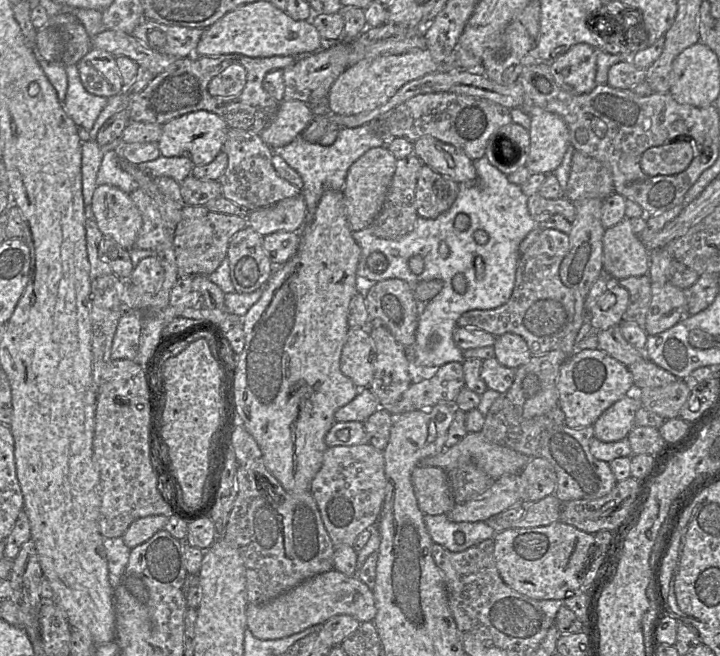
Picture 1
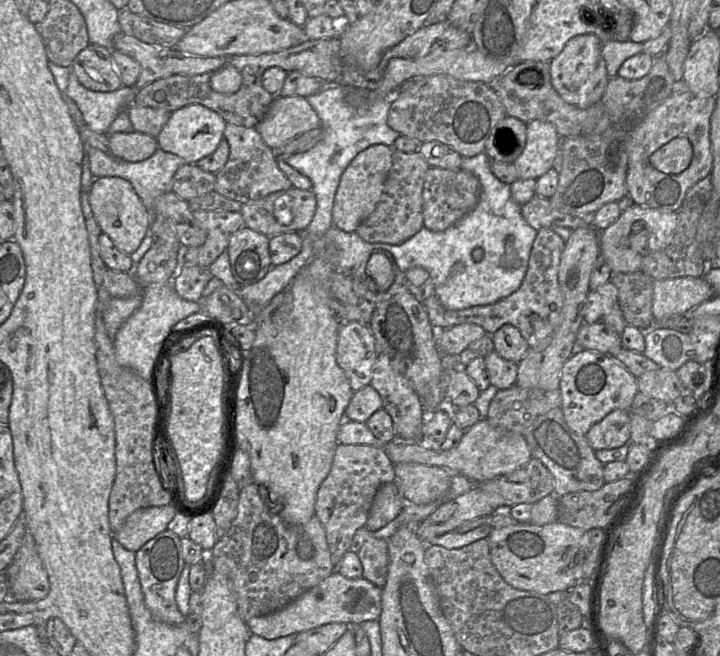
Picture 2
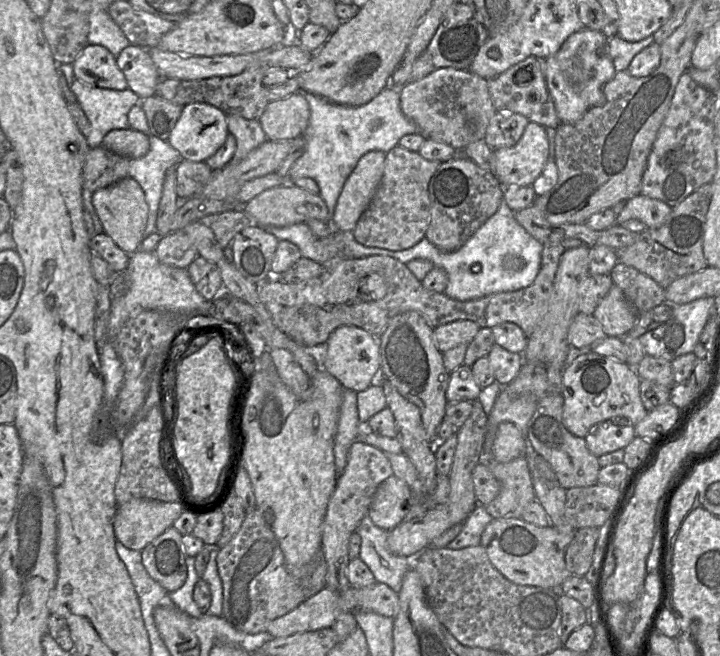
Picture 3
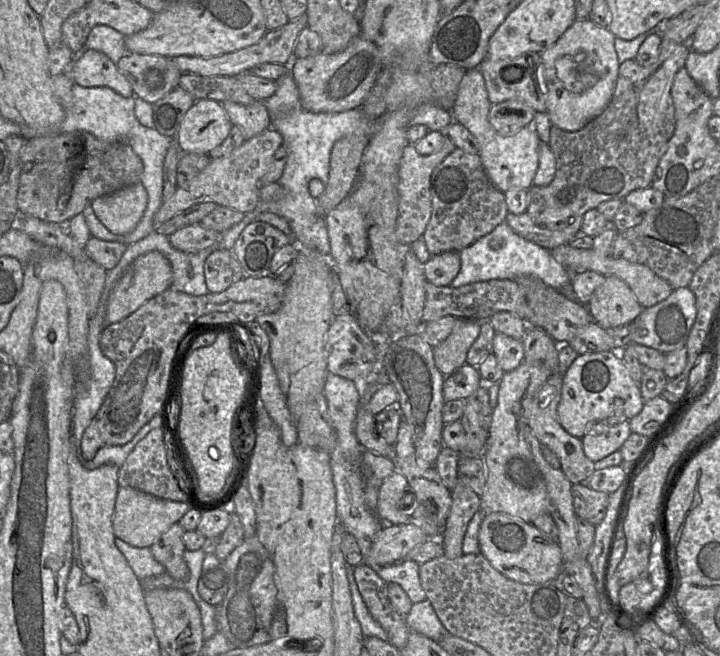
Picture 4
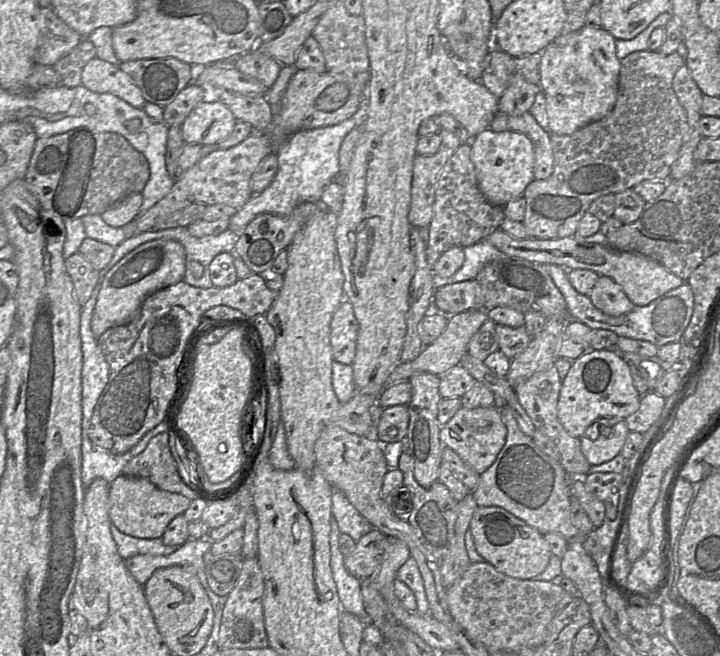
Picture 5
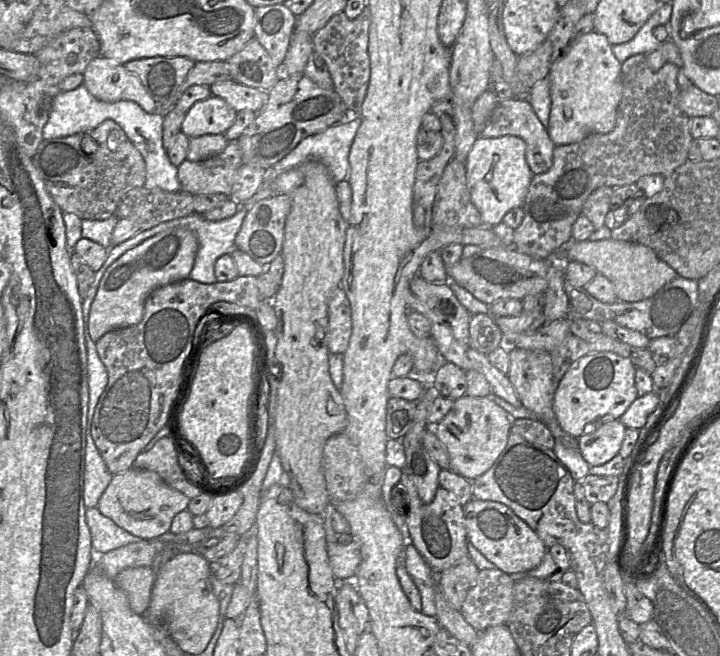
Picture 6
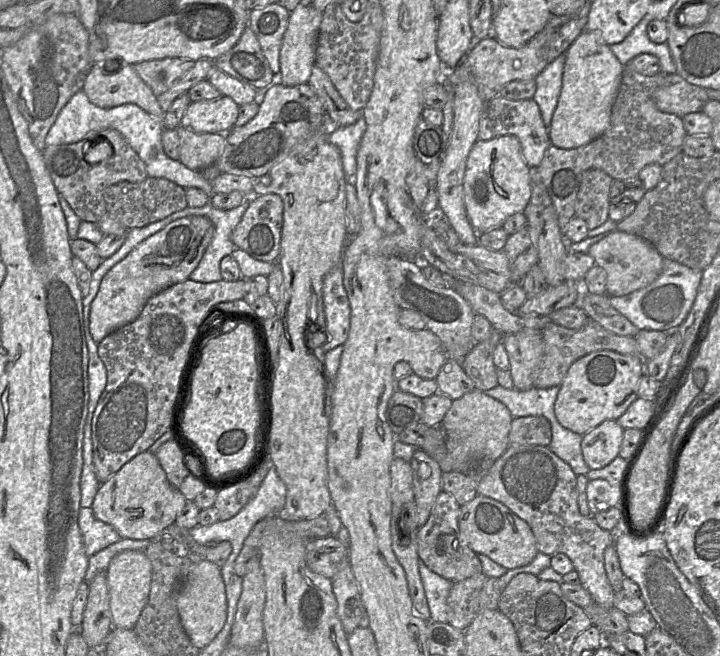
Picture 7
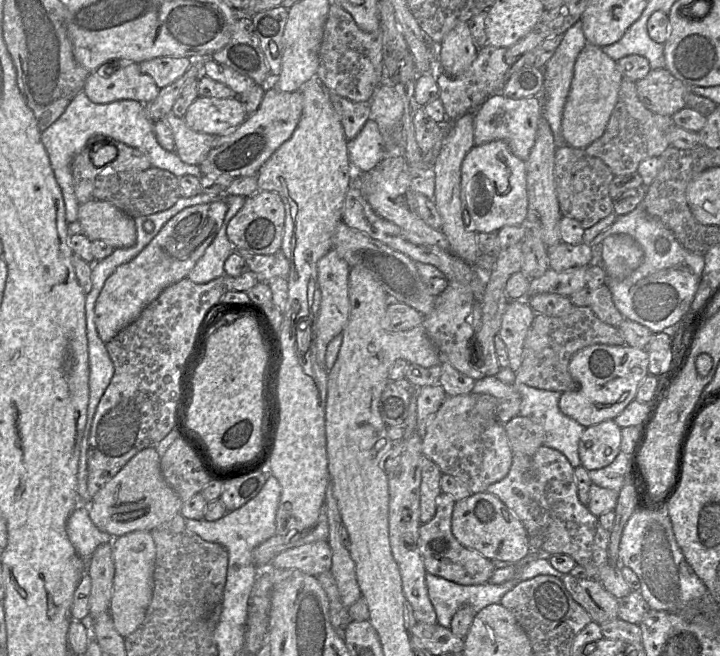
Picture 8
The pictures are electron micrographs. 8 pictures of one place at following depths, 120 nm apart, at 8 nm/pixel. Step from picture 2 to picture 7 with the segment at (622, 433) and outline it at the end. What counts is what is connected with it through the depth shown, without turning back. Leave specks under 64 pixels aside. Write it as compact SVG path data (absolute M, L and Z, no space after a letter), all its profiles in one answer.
M605 420L582 436L581 449L589 469L602 469L619 456L624 428L616 420Z

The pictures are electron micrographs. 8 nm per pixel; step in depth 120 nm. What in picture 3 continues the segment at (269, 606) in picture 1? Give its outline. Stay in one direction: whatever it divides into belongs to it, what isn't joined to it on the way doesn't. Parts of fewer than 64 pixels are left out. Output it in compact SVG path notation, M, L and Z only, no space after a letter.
M375 583L364 588L349 587L344 592L336 592L324 587L316 595L309 597L295 609L287 614L274 619L267 627L273 638L288 637L297 633L331 628L337 616L344 612L356 613L357 611L370 611L376 614L395 618L399 612L399 596L392 588L384 583Z

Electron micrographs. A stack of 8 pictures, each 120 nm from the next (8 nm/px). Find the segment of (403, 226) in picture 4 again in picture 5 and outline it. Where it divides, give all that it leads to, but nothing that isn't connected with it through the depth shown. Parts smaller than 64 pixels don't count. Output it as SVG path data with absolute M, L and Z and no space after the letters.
M439 129L441 144L433 155L416 155L413 160L411 200L408 221L412 227L428 227L433 217L433 204L438 175L461 145L452 132Z

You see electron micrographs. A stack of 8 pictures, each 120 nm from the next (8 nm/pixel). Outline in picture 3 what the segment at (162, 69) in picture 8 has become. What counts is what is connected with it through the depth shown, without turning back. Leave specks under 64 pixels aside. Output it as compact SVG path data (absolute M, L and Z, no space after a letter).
M130 44L116 57L116 64L124 74L128 88L140 99L155 95L161 78L148 49Z

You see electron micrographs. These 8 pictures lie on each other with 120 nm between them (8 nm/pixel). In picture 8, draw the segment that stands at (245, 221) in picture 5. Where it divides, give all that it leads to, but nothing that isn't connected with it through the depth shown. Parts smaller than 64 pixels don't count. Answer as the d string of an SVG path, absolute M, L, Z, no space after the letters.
M368 119L357 137L348 141L347 151L356 174L373 169L385 157L385 142L377 123Z

